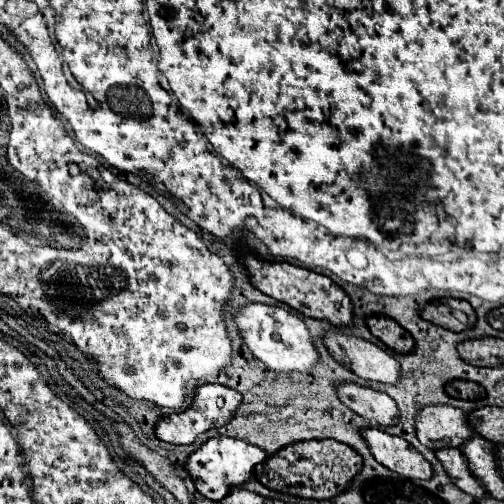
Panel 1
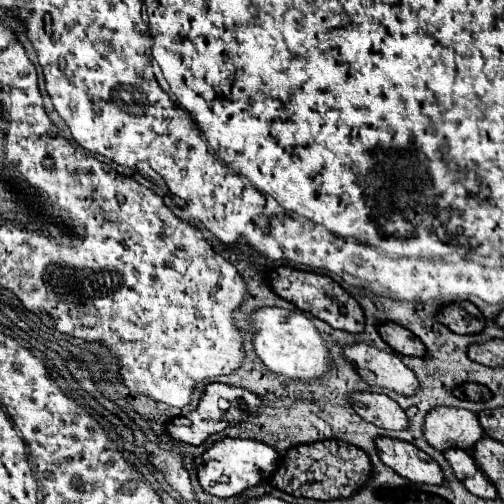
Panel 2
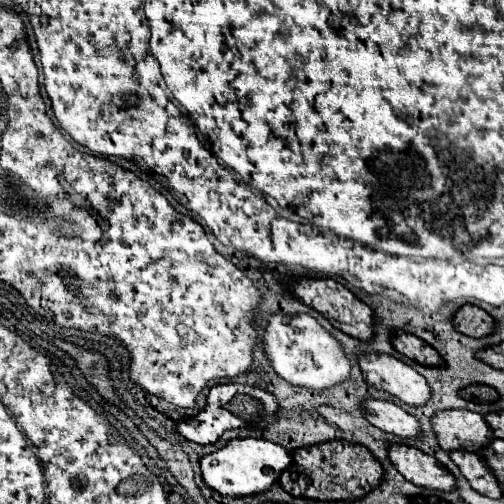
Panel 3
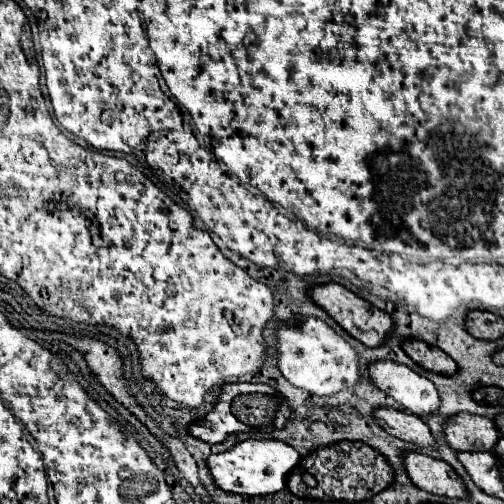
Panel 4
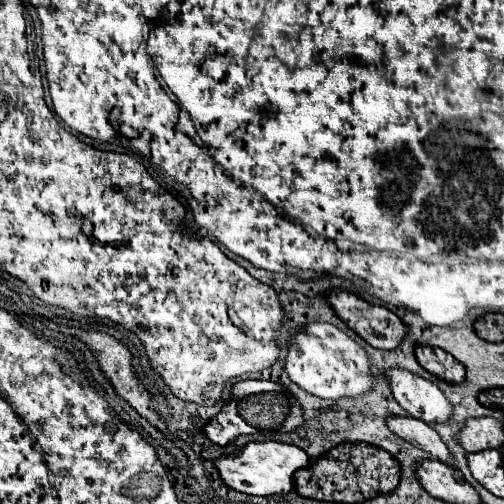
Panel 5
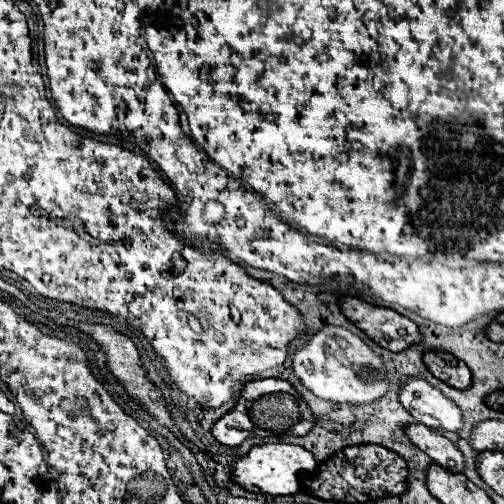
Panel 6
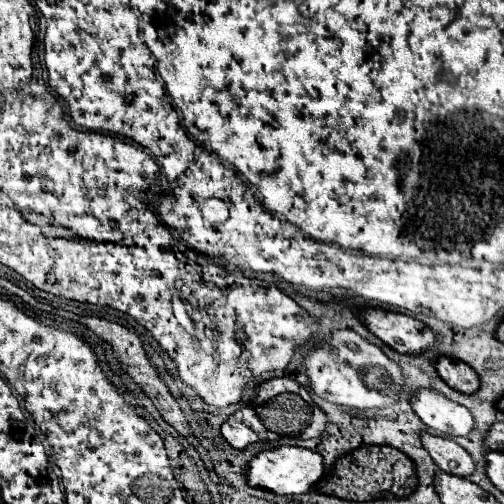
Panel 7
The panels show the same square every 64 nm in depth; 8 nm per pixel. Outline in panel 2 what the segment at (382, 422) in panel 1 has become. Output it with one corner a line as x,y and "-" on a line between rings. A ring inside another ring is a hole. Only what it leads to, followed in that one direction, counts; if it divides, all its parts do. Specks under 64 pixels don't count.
354,392
348,396
350,406
364,420
376,424
384,430
404,430
408,428
408,418
404,410
386,394
376,392

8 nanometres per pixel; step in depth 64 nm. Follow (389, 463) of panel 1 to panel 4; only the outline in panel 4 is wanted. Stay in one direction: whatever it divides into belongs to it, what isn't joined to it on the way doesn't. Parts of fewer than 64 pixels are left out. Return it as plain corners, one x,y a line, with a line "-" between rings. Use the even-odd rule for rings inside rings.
402,452
402,464
410,480
426,492
448,496
448,498
464,498
464,484
460,476
452,470
452,466
444,464
444,460
436,460
432,456
420,452

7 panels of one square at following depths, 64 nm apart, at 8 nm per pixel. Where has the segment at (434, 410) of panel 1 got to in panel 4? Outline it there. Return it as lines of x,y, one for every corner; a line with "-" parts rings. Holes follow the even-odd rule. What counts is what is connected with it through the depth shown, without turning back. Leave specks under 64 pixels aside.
460,412
444,424
444,436
452,450
488,452
500,438
500,432
490,418

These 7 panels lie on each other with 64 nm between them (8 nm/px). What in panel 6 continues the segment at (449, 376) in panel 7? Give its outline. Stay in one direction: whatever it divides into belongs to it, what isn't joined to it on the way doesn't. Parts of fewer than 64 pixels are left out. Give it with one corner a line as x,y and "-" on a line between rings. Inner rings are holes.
426,352
424,354
424,364
426,368
442,382
464,390
470,386
472,382
472,374
468,370
468,366
460,360
456,360
452,354
446,352

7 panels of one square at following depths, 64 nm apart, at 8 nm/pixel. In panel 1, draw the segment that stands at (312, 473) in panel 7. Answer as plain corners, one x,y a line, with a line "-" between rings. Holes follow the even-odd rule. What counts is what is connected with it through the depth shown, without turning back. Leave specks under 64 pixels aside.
218,436
218,438
206,440
196,452
192,452
186,458
184,468
190,474
198,494
202,494
204,498
208,498
212,502
220,502
228,494
228,488
244,484
252,476
256,464
262,464
266,458
268,458
268,454
264,450
260,450
244,440

